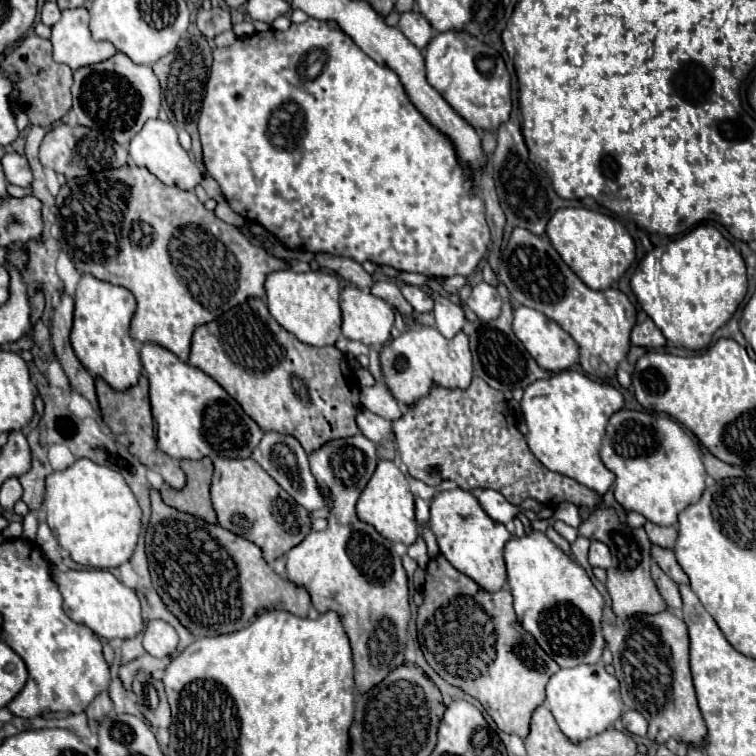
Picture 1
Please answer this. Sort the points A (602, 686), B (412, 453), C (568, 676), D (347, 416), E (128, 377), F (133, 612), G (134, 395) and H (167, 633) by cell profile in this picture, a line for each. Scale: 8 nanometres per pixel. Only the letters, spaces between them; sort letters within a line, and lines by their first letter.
A C
B
D
E
F
G
H

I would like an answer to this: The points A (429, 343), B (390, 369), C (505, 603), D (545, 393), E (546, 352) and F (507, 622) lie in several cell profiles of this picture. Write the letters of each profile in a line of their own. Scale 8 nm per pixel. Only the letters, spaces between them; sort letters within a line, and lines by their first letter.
A B
C F
D
E

